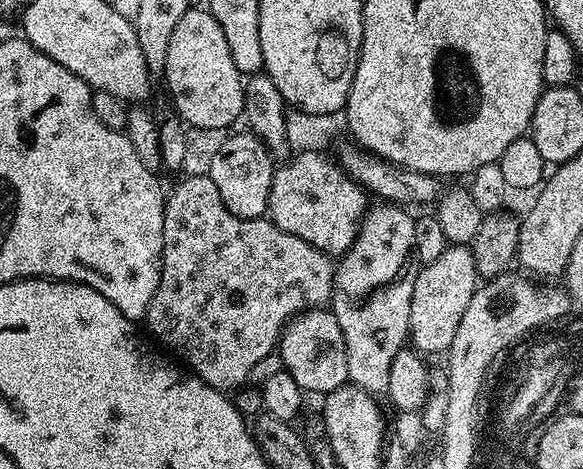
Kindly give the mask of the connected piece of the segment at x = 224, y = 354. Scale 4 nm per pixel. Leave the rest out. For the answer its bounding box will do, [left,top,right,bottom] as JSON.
[146,173,334,393]

